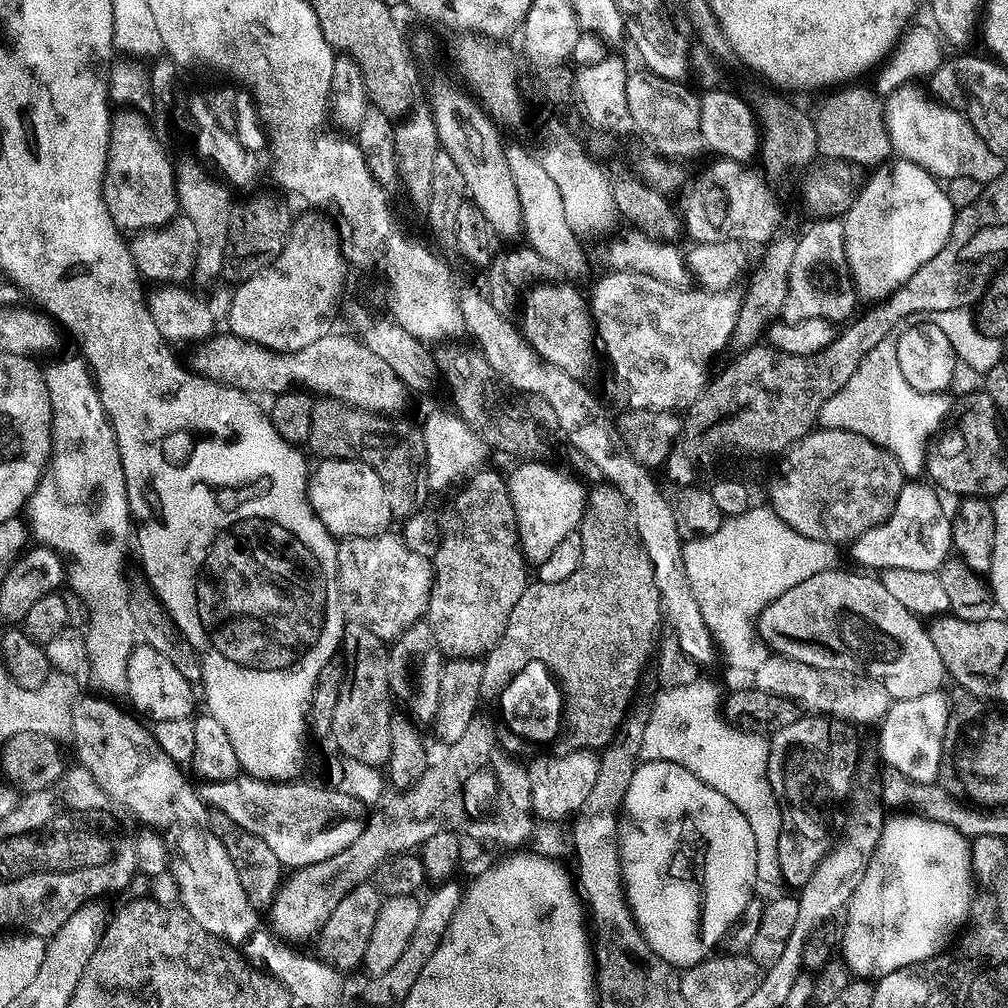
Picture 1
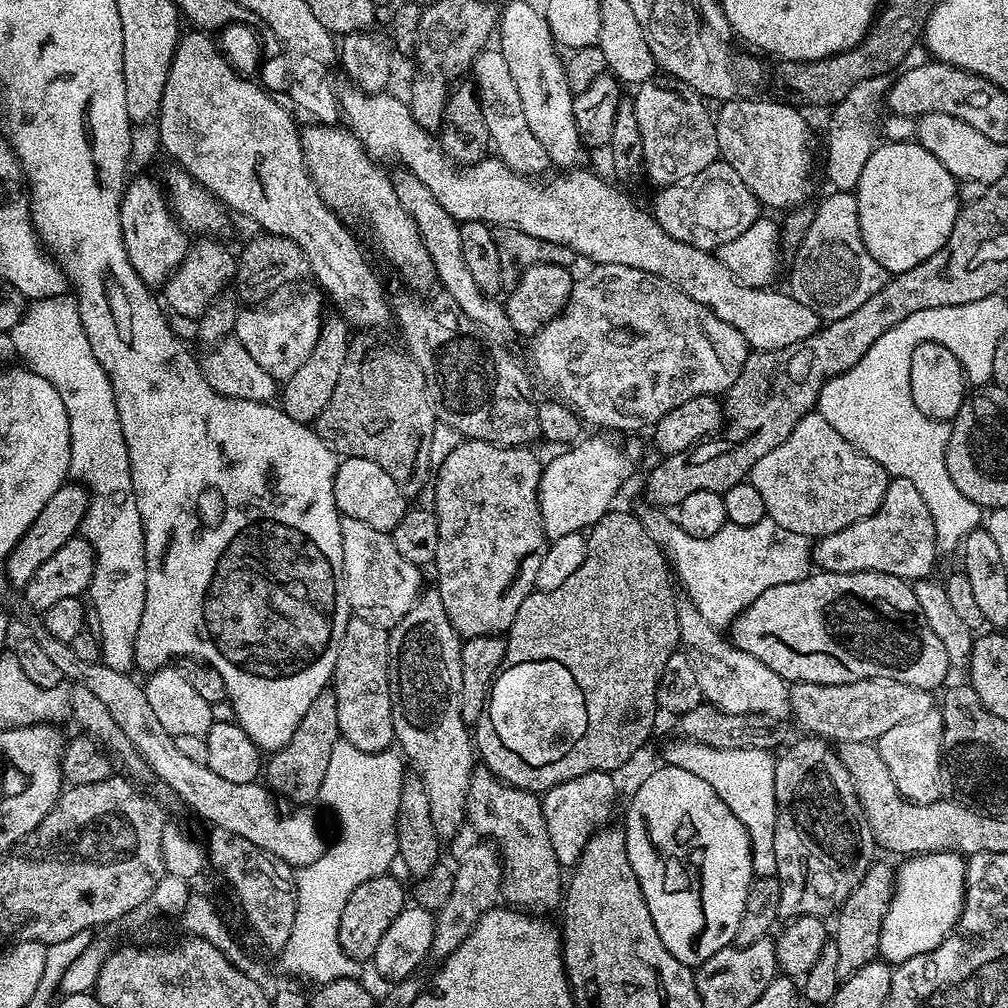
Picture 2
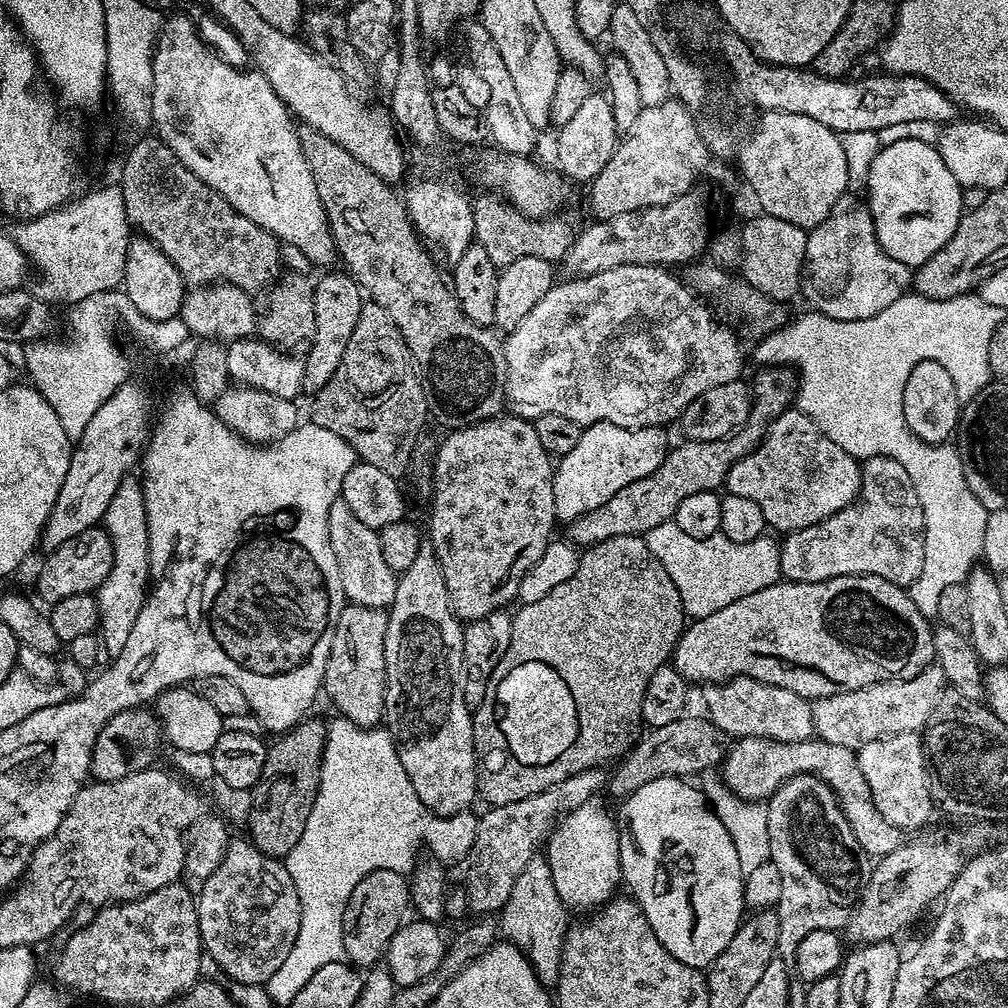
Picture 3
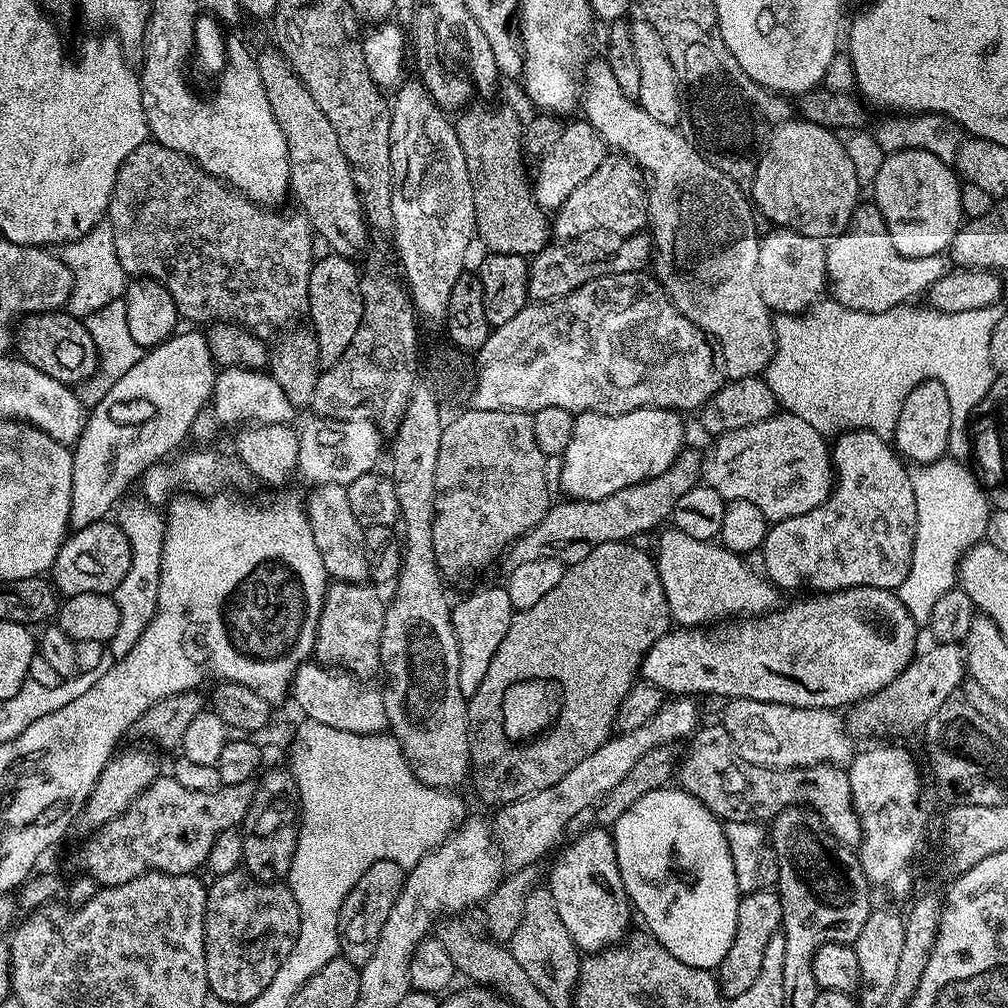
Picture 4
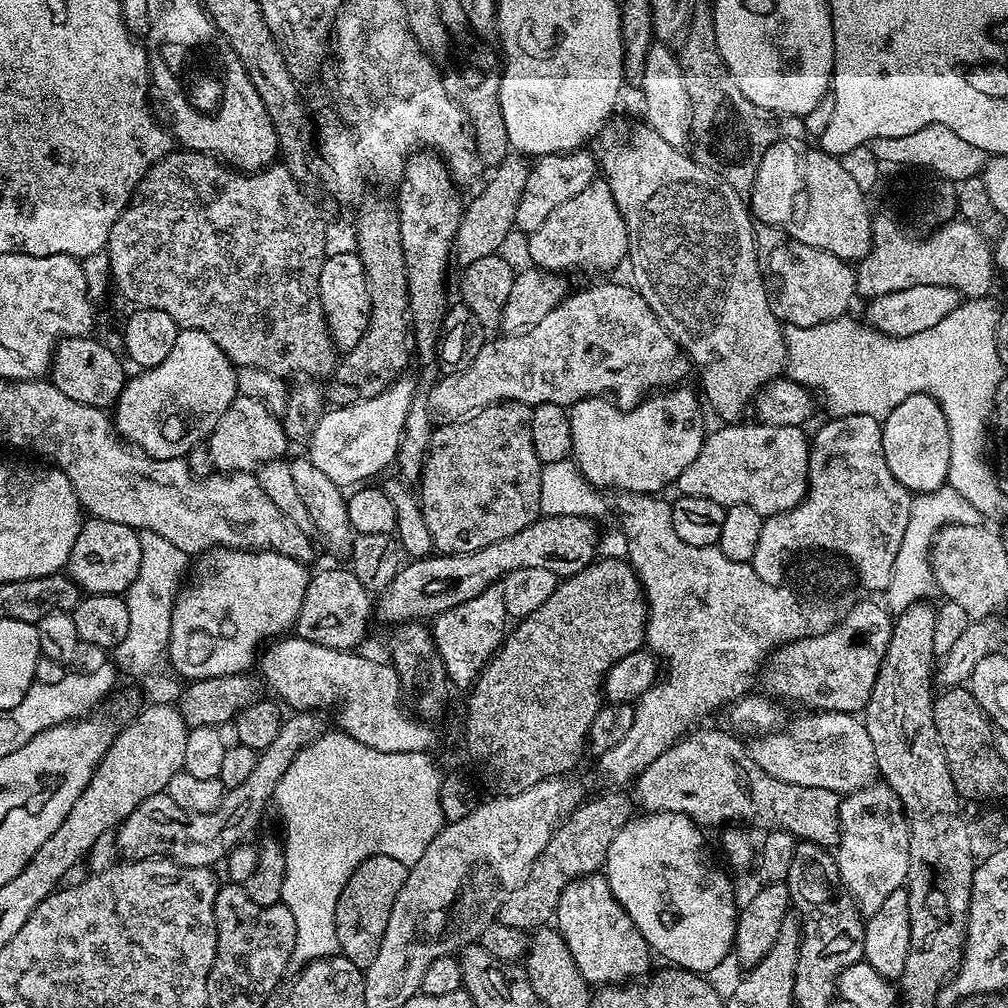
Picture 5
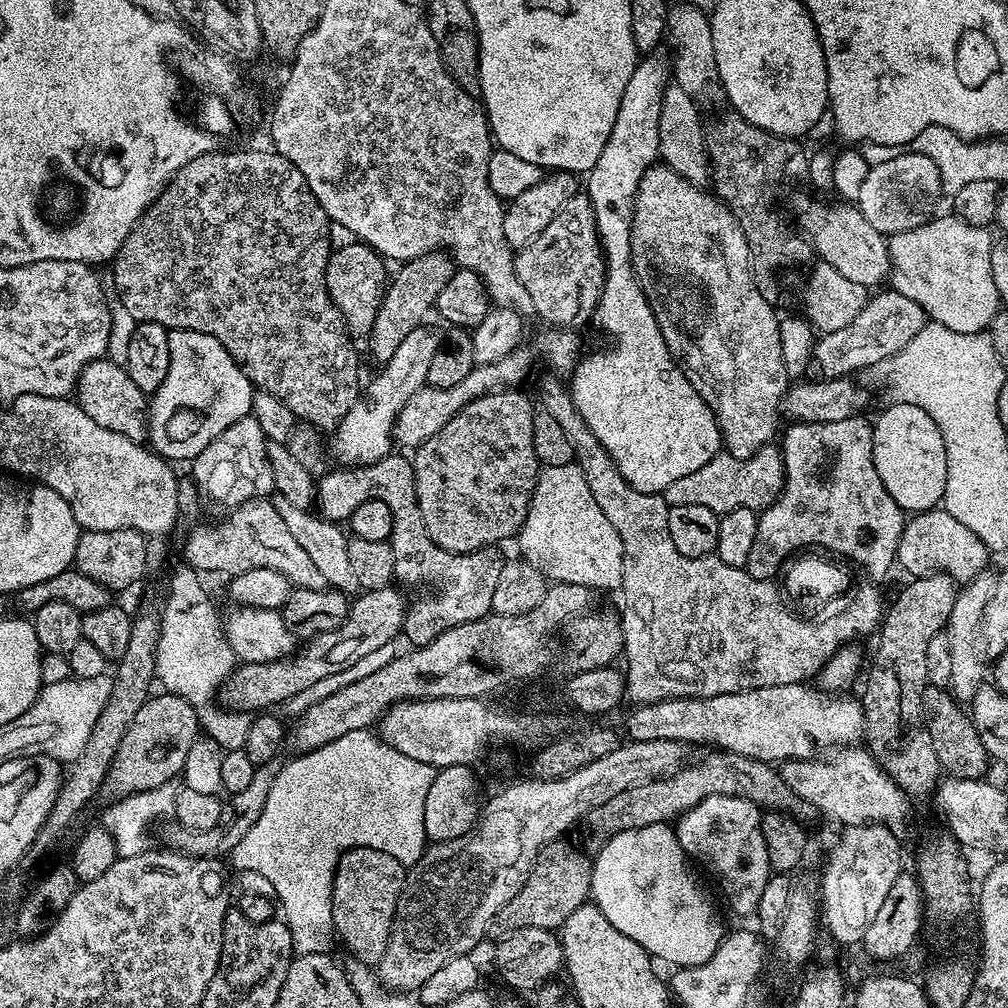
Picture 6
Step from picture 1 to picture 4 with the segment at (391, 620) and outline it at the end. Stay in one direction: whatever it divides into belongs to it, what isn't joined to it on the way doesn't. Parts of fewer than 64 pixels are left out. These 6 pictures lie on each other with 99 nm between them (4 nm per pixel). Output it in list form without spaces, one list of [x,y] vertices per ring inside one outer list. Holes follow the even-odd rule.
[[[318,484],[311,491],[308,500],[306,499],[308,521],[314,534],[314,543],[318,546],[318,554],[322,554],[322,562],[329,577],[333,581],[365,583],[369,579],[364,549],[365,525],[360,524],[358,518],[354,518],[354,510],[350,510],[347,487],[342,484]]]

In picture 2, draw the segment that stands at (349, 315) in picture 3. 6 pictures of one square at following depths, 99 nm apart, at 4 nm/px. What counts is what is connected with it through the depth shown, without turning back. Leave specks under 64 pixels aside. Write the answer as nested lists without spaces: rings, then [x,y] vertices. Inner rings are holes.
[[[328,314],[324,317],[324,325],[320,328],[318,342],[314,350],[310,350],[310,358],[290,374],[290,378],[283,381],[282,391],[278,396],[279,407],[294,422],[311,425],[322,414],[323,408],[330,401],[330,396],[337,385],[338,376],[346,362],[348,345],[350,341],[350,325],[340,314]]]

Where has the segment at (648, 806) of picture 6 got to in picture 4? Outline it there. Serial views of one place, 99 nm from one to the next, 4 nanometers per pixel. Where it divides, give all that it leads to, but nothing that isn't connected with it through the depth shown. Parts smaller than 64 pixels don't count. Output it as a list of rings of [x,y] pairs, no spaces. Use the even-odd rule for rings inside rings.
[[[716,722],[709,728],[701,727],[687,741],[688,753],[683,753],[678,764],[678,784],[684,791],[690,793],[698,802],[705,804],[709,810],[722,822],[770,822],[782,810],[807,806],[817,812],[822,818],[825,828],[840,844],[859,845],[860,819],[854,810],[854,802],[850,794],[850,778],[843,767],[835,764],[815,764],[813,768],[763,768],[746,762],[734,746],[730,734],[724,729],[723,723]]]

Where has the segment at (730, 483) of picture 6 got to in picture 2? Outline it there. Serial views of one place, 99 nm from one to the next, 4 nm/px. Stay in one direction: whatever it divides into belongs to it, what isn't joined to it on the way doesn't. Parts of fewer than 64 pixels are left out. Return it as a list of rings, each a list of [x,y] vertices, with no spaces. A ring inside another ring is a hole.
[[[819,410],[806,413],[792,427],[786,442],[778,442],[778,446],[774,446],[770,454],[758,458],[750,473],[750,483],[762,497],[766,516],[787,530],[809,538],[829,536],[874,514],[878,506],[882,506],[889,479],[888,471],[883,466],[846,442],[846,438],[842,438],[842,434],[838,434],[838,430],[834,430],[834,426],[830,426],[830,422],[822,418]]]

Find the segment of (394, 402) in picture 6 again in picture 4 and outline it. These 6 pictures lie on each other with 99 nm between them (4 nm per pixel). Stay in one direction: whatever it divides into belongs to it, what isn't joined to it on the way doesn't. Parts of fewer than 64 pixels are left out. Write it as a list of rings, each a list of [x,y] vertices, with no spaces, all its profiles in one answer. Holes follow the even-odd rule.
[[[310,419],[308,425],[299,429],[300,449],[296,467],[299,475],[309,480],[309,485],[348,485],[354,478],[373,471],[380,460],[380,437],[382,432],[369,419],[326,420]]]

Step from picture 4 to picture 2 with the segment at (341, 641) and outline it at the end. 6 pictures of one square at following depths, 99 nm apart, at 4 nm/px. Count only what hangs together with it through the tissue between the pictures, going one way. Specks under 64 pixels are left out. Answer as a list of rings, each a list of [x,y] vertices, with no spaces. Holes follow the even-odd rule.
[[[349,619],[338,646],[338,658],[330,681],[330,691],[338,702],[338,726],[342,739],[367,752],[387,752],[394,744],[388,634],[389,629],[379,628],[365,620]]]

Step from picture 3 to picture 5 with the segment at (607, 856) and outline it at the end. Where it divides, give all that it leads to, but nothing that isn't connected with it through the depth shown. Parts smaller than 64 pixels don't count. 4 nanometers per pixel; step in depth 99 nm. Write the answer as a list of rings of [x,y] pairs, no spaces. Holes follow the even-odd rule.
[[[585,874],[570,882],[562,890],[562,898],[558,898],[554,924],[590,986],[632,982],[649,971],[646,938],[642,938],[634,922],[630,922],[630,914],[614,898],[607,875]]]

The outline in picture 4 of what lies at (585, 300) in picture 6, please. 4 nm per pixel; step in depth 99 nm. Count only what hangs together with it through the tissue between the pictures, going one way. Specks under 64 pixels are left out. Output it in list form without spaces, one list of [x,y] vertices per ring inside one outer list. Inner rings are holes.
[[[608,154],[602,166],[598,166],[598,170],[594,170],[594,174],[590,174],[590,178],[586,178],[586,182],[582,182],[582,186],[578,186],[578,190],[574,190],[574,194],[570,194],[570,198],[566,198],[566,202],[555,209],[554,219],[550,224],[555,239],[560,242],[576,240],[580,236],[601,234],[600,232],[613,232],[616,238],[623,238],[639,233],[646,224],[646,188],[643,183],[640,185],[640,180],[642,181],[640,169],[628,157]]]

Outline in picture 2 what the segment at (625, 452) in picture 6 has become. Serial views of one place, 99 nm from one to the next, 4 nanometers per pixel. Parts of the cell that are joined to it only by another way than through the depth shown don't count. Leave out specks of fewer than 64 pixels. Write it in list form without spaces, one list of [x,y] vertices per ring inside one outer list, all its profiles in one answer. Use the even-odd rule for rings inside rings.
[[[600,436],[581,439],[579,442],[565,447],[552,461],[543,465],[540,473],[540,489],[538,502],[542,514],[542,526],[549,541],[562,538],[566,534],[584,532],[591,529],[613,507],[612,499],[620,492],[620,487],[632,476],[632,460],[624,452],[619,452],[608,440]]]

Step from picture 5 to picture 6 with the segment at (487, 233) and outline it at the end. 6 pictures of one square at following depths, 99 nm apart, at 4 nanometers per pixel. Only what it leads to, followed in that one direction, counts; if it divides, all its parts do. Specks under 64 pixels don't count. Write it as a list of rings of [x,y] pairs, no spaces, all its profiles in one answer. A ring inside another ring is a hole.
[[[441,250],[405,261],[399,268],[401,269],[397,273],[395,271],[389,279],[371,334],[366,338],[370,354],[378,364],[389,361],[402,339],[425,323],[424,318],[428,312],[430,314],[433,311],[438,295],[442,294],[443,287],[453,277],[456,264],[447,251]]]

